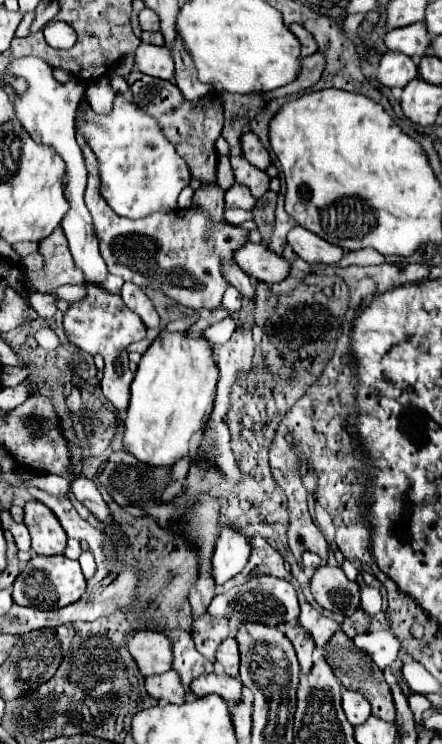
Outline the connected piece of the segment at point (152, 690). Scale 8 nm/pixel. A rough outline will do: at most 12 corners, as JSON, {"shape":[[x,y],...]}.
{"shape":[[177,672],[145,678],[149,696],[161,704],[183,704]]}

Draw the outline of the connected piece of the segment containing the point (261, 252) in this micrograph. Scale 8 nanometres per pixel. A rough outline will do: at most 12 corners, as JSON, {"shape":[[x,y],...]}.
{"shape":[[247,242],[235,260],[249,276],[283,282],[291,260]]}

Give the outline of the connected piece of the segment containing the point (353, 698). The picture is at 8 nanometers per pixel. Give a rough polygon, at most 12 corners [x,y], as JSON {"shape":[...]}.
{"shape":[[343,690],[343,710],[353,728],[371,716],[359,692]]}

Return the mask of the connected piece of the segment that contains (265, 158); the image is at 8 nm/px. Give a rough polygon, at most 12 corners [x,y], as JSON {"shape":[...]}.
{"shape":[[253,132],[243,134],[243,156],[261,170],[271,156]]}

